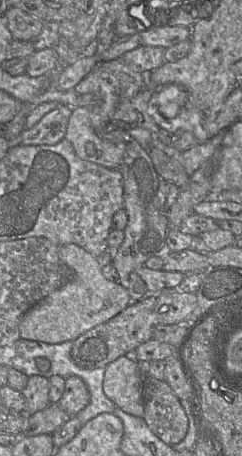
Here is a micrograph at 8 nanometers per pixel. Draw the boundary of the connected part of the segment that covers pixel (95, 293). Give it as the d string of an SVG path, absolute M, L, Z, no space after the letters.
M75 244L59 246L59 258L72 273L71 279L30 308L19 322L21 338L59 344L74 341L88 330L107 322L131 303L128 290L104 278L97 258Z

